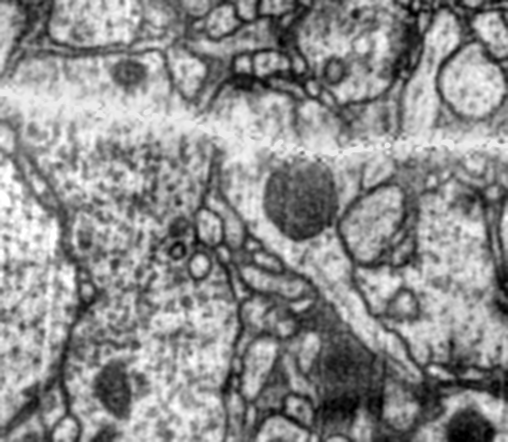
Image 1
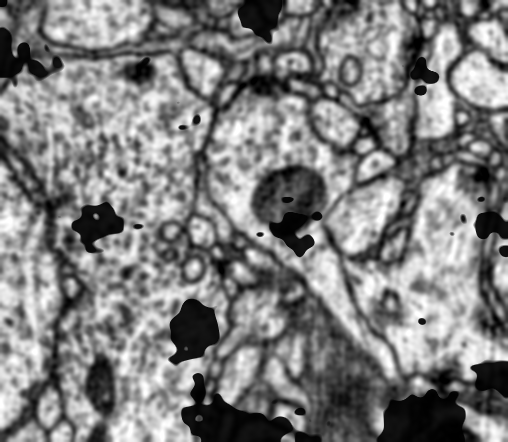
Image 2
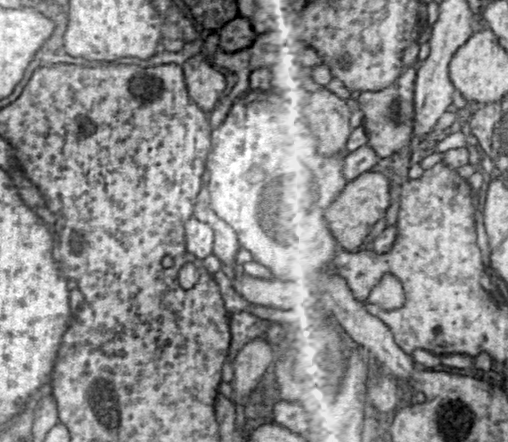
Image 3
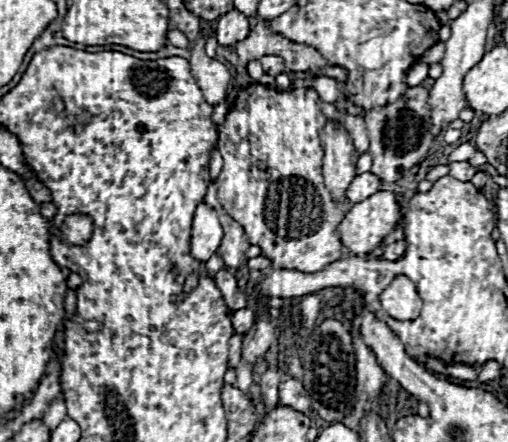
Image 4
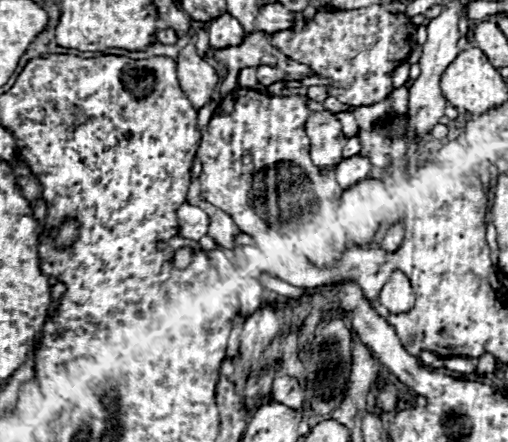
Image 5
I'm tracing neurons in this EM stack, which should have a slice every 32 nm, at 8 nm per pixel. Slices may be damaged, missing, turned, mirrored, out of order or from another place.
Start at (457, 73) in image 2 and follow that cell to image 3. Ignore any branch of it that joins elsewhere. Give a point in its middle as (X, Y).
(483, 72)

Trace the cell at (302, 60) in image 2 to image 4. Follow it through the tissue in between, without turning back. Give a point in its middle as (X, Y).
(273, 65)

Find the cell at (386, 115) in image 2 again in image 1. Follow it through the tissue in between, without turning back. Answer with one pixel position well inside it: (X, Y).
(373, 129)

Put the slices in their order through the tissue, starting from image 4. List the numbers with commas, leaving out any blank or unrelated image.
4, 5, 3, 1, 2

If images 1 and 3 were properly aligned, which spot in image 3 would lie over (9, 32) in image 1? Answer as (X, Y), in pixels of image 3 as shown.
(24, 44)

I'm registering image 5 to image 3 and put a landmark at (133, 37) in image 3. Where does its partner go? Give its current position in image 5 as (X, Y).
(124, 28)

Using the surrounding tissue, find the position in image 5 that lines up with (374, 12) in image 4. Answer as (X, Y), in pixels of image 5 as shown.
(362, 27)

